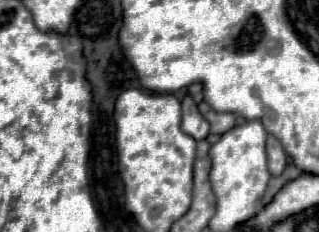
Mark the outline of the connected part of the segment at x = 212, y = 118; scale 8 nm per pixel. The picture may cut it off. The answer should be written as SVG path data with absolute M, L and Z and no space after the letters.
M201 102L199 110L203 112L203 116L207 116L207 122L211 124L211 132L213 134L221 136L223 132L229 132L235 126L235 116L233 114L219 114L219 112L211 110L207 106L207 102Z

